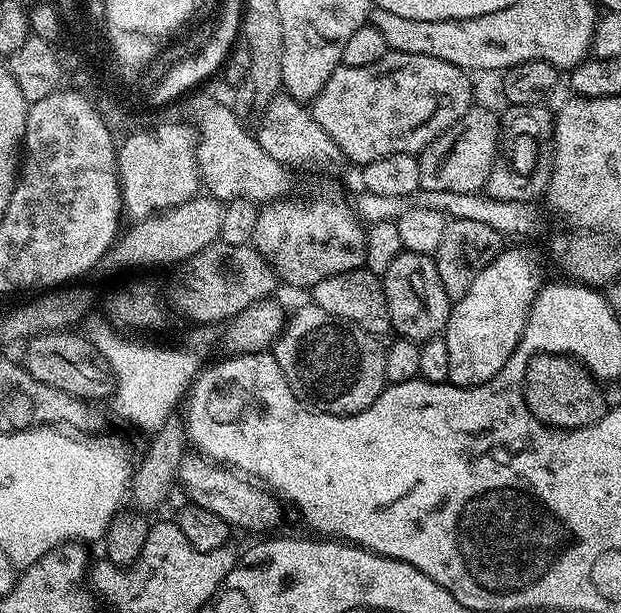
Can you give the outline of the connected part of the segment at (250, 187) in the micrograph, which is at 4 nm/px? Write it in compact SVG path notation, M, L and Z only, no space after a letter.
M203 95L192 101L191 115L195 118L194 126L197 128L195 156L199 177L206 194L212 199L248 199L256 205L266 205L292 194L288 168L273 161L273 157L261 149L254 134L243 128L246 127L244 120L238 119L228 104L226 107L223 103L214 103L209 96Z

